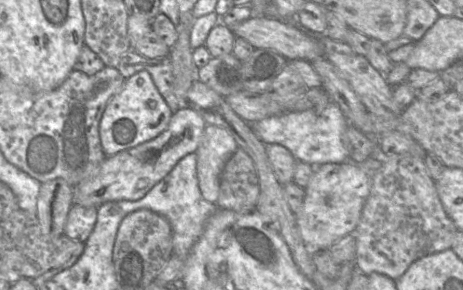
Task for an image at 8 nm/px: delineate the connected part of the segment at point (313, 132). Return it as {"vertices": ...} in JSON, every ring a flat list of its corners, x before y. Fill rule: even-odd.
{"vertices":[[330,101,320,114,316,114,313,109,289,112,251,123,251,128,265,145,281,145,288,149,297,161,320,166,327,163,340,164,350,160,342,142,342,135,348,124,338,105]]}

